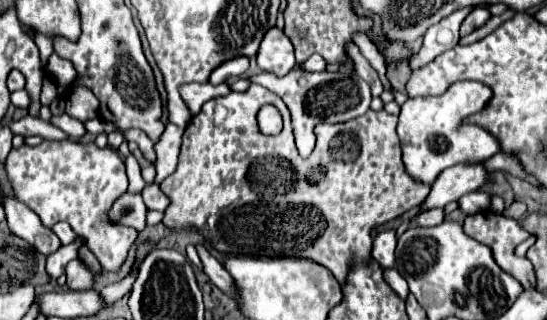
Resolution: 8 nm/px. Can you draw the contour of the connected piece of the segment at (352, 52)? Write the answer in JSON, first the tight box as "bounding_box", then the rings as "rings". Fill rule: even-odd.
{"bounding_box":[344,41,384,97],"rings":[[[348,41],[344,49],[346,49],[346,55],[348,55],[350,61],[352,61],[354,73],[360,75],[364,81],[368,81],[368,85],[372,87],[372,95],[378,97],[378,95],[384,91],[384,85],[382,85],[378,73],[372,69],[372,65],[366,61],[366,57],[360,53],[360,49],[358,49],[352,41]]]}

